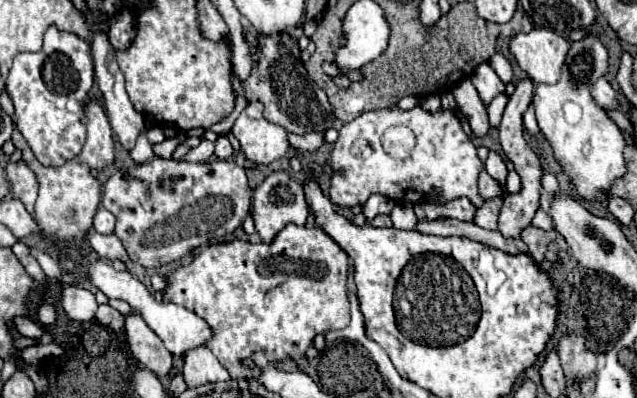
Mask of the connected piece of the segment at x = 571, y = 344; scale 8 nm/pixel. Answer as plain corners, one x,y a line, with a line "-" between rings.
581,334
561,336
557,352
569,382
575,378
587,378
597,368
597,354
587,348
587,338

